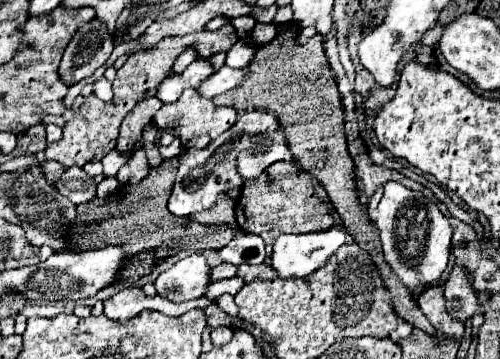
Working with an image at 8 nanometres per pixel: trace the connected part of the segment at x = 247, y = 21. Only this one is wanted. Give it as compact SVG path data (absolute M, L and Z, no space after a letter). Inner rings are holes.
M242 16L242 18L232 18L230 24L234 26L234 30L238 32L240 38L246 38L246 36L250 36L250 32L252 32L256 20L252 20L250 16Z

